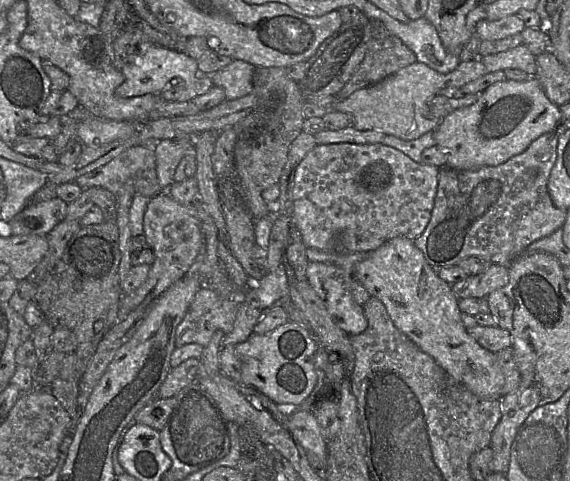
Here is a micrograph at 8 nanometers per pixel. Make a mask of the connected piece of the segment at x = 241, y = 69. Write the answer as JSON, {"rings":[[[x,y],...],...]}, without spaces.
{"rings":[[[233,60],[226,67],[209,75],[213,85],[221,87],[226,100],[235,100],[253,91],[253,74],[256,67],[243,60]]]}

